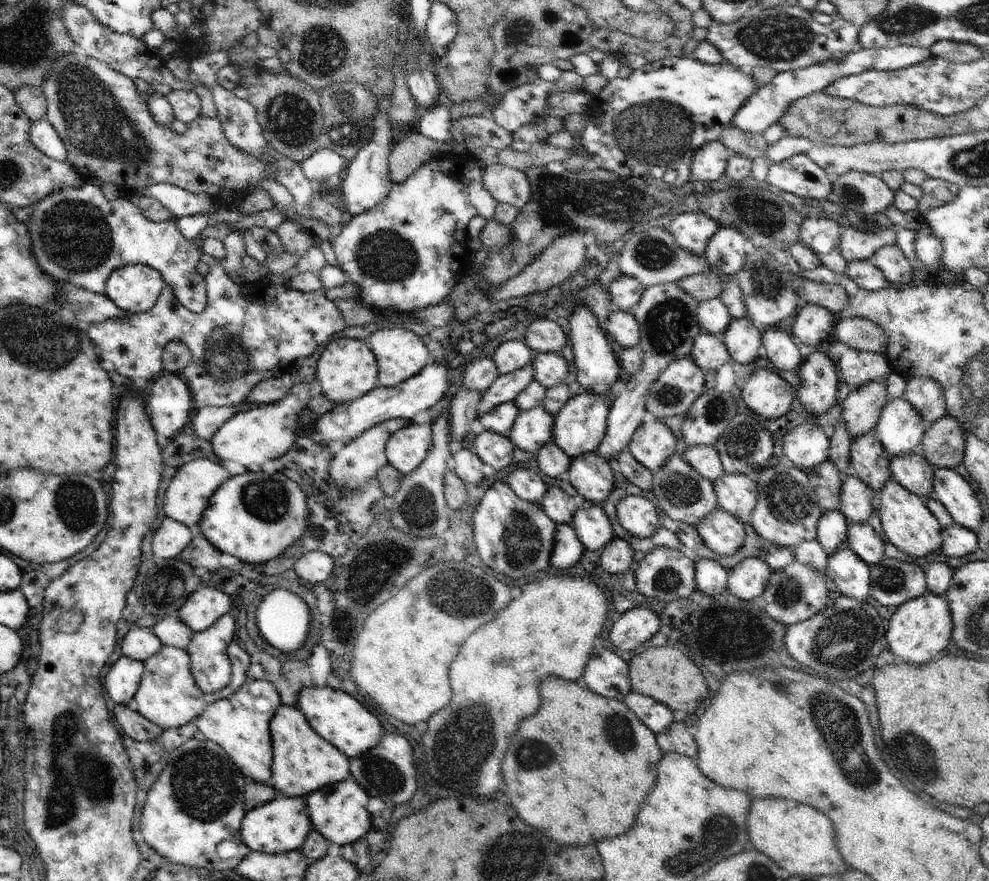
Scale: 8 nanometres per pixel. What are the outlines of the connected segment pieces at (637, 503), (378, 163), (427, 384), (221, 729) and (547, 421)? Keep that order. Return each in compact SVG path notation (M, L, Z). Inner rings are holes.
M640 495L623 498L617 504L617 517L623 528L638 538L654 536L660 527L654 503Z
M391 98L380 101L379 113L374 120L375 133L371 141L359 150L359 153L351 160L348 168L344 171L339 180L342 183L342 192L344 193L344 206L346 212L353 217L368 212L374 208L385 196L392 186L392 180L389 175L388 159L389 154L394 146L392 128L389 123L389 108L391 106Z
M439 363L428 364L418 374L396 386L374 387L358 400L336 404L330 412L320 417L316 422L316 434L318 434L318 438L322 438L318 442L328 443L340 440L342 444L347 445L370 428L382 424L384 421L390 419L412 421L416 414L432 408L446 394L450 386L446 378L449 377L445 366Z
M264 679L246 681L232 696L209 704L192 722L198 727L199 736L203 740L214 741L221 746L245 774L249 781L270 784L273 765L273 740L270 721L278 707L284 704L274 684Z
M542 404L518 413L507 436L515 444L534 456L542 450L553 437L555 415Z

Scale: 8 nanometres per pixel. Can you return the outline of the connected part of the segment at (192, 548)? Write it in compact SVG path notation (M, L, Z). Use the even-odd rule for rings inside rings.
M195 529L192 540L188 546L184 548L177 558L181 558L191 564L194 568L208 568L211 572L224 568L224 566L232 566L236 562L240 562L239 558L231 554L218 550L205 536L202 531Z

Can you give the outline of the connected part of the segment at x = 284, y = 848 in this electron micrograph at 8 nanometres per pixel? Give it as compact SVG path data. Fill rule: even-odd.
M280 795L266 804L247 811L241 822L240 834L251 851L278 854L300 849L313 829L309 808L304 798Z

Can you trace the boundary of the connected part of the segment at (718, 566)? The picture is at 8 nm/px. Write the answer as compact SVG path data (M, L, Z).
M698 559L695 562L696 586L706 594L720 594L727 588L729 571L722 562L712 559Z

